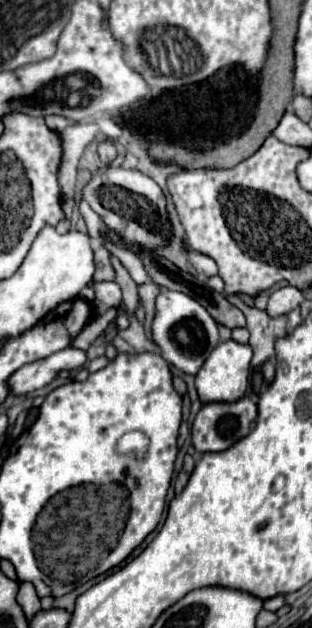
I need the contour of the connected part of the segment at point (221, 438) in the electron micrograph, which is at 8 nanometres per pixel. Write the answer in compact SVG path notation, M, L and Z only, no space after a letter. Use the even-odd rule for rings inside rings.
M244 396L232 404L226 404L226 402L204 404L192 426L192 444L202 454L204 452L224 452L224 450L232 448L238 440L242 440L250 434L256 418L258 418L258 406L248 396Z

